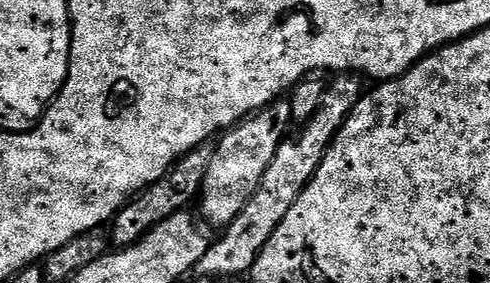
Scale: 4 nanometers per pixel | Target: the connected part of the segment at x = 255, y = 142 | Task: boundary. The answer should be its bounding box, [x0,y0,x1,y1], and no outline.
[201,98,292,230]

